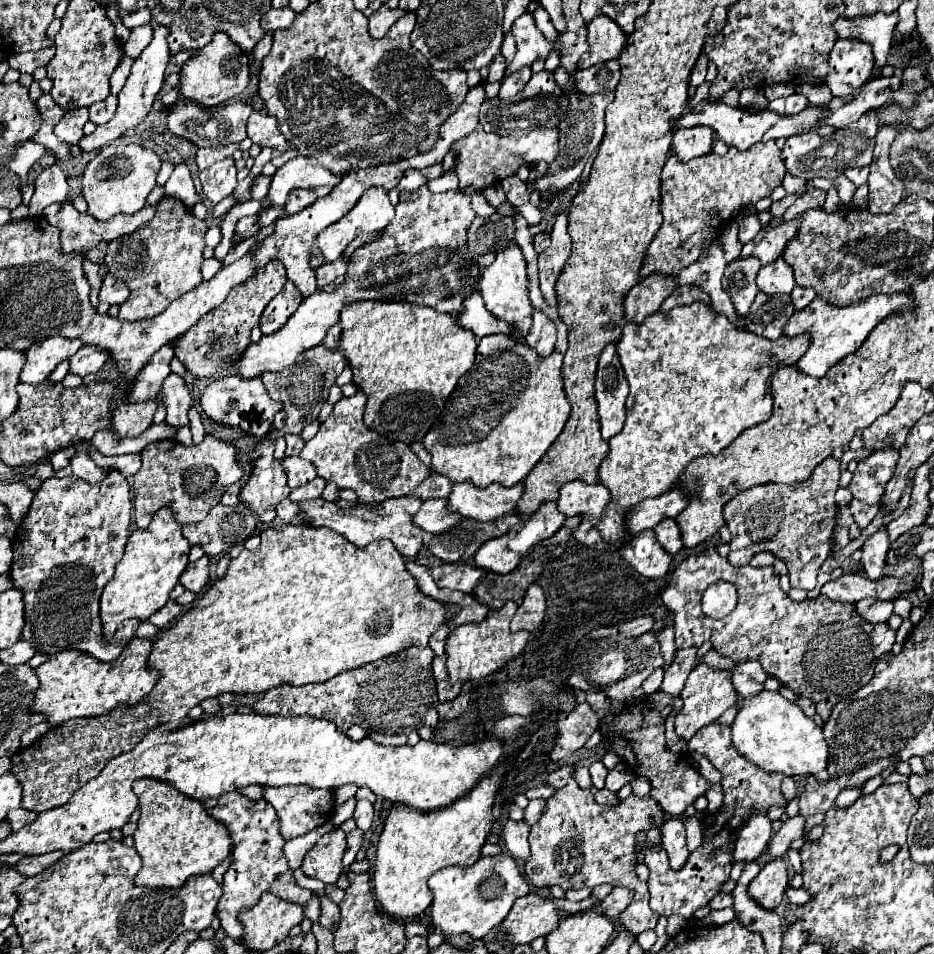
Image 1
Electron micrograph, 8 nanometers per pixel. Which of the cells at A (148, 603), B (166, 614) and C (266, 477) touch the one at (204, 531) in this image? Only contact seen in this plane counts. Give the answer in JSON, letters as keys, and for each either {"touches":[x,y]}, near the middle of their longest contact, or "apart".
{"A":{"touches":[183,536]},"B":"apart","C":{"touches":[250,511]}}

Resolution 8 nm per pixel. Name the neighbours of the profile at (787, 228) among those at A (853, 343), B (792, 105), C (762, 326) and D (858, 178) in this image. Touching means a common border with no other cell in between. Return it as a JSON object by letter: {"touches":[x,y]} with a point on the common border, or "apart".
{"A":"apart","B":"apart","C":"apart","D":"apart"}

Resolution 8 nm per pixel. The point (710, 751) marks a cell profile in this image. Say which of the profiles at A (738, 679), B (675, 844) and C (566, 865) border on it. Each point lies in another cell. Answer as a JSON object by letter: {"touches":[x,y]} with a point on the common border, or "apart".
{"A":"apart","B":{"touches":[668,859]},"C":{"touches":[648,900]}}

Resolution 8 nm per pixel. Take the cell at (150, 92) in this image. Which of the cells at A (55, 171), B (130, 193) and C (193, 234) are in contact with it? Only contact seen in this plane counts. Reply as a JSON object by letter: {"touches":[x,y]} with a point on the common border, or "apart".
{"A":"apart","B":{"touches":[108,143]},"C":"apart"}

